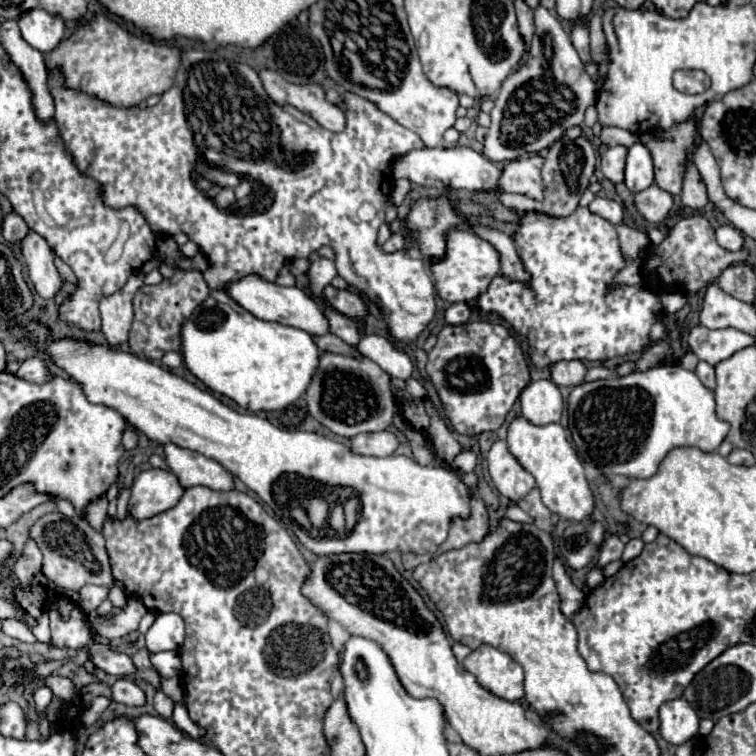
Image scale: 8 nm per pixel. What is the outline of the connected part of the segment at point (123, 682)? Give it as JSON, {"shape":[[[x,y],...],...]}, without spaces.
{"shape":[[[120,678],[112,684],[112,700],[126,706],[142,706],[146,696],[130,678]]]}

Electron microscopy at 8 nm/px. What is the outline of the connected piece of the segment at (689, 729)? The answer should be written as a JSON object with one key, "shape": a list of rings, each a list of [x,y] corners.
{"shape":[[[676,698],[676,700],[668,700],[660,706],[660,736],[674,744],[680,746],[686,740],[694,738],[698,734],[698,716],[696,712],[690,708],[690,704],[686,704],[686,700]]]}

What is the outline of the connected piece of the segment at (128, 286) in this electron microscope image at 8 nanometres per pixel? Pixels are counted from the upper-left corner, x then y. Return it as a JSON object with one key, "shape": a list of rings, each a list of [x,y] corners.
{"shape":[[[136,272],[128,278],[128,282],[118,292],[114,292],[102,300],[102,306],[100,306],[102,334],[106,336],[108,344],[114,348],[128,340],[130,324],[134,318],[132,298],[142,284],[144,284],[144,274]]]}

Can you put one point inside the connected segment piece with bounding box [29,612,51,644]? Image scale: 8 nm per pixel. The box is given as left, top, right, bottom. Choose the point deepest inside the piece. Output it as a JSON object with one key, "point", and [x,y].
{"point":[41,631]}

